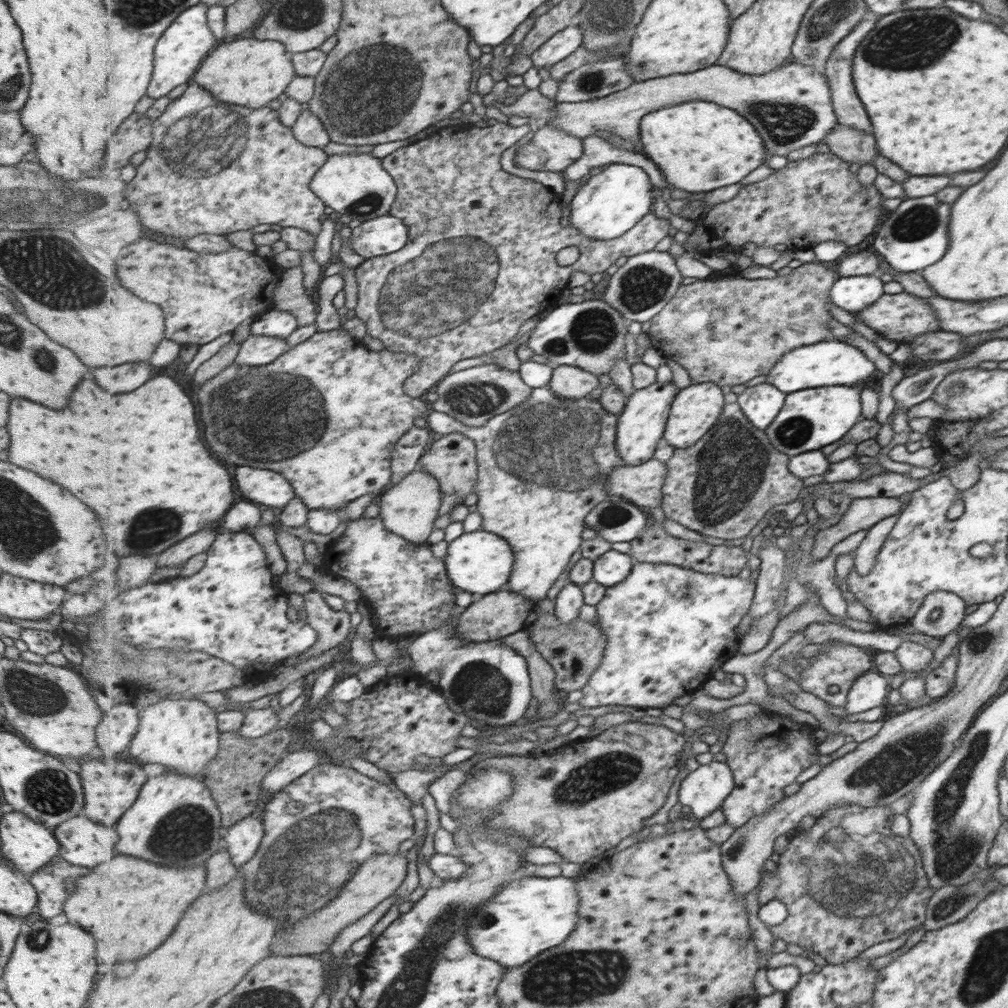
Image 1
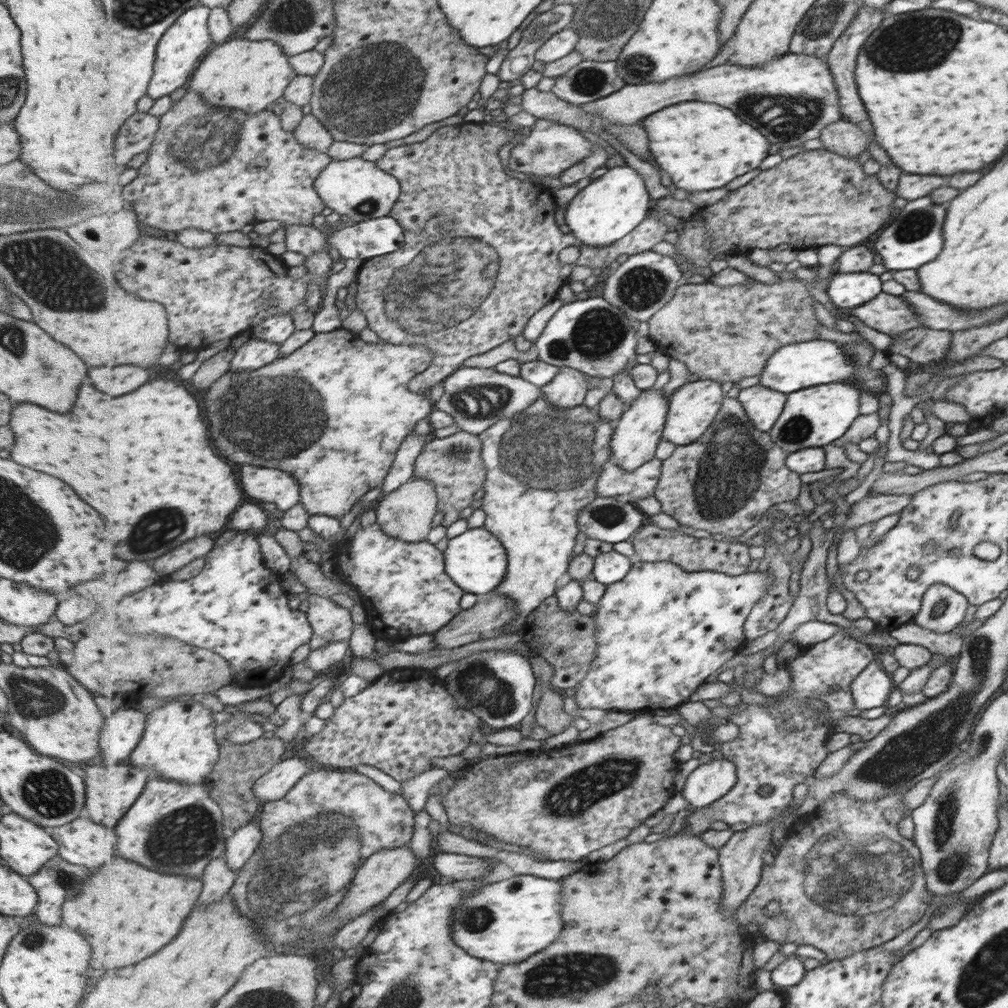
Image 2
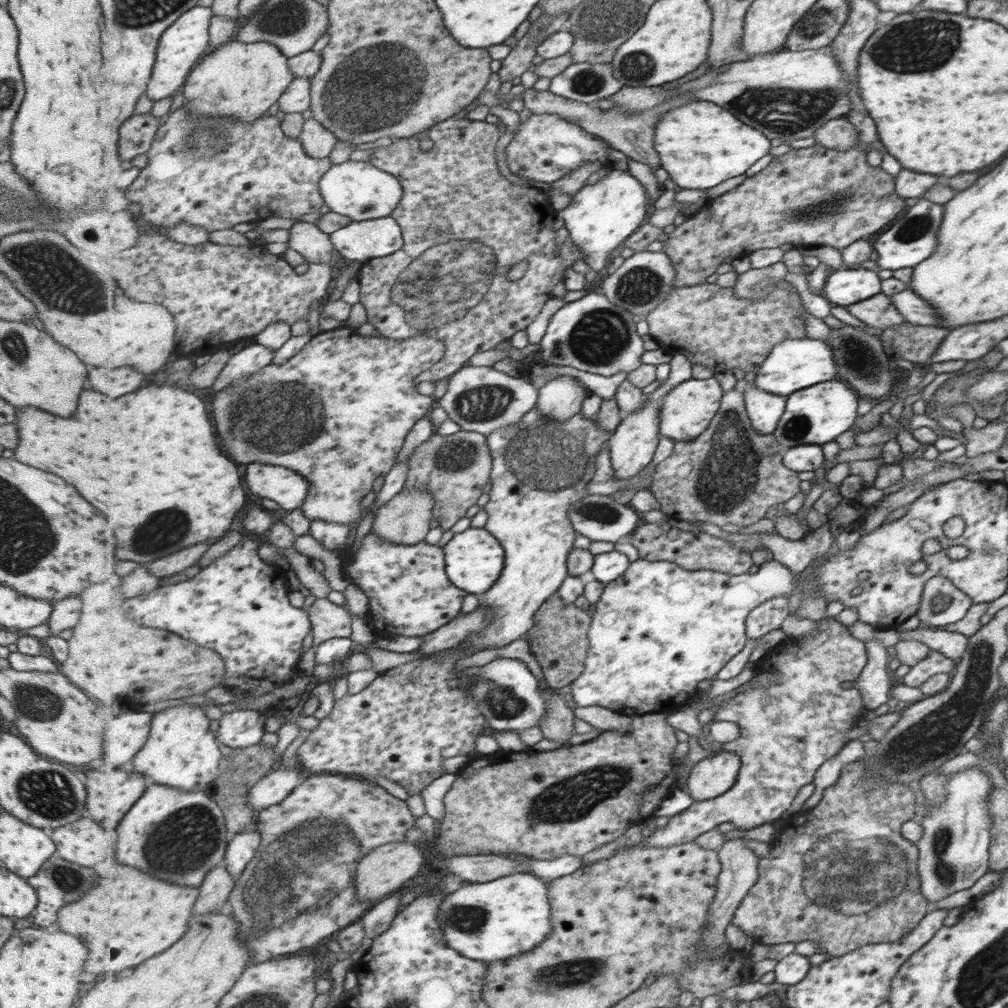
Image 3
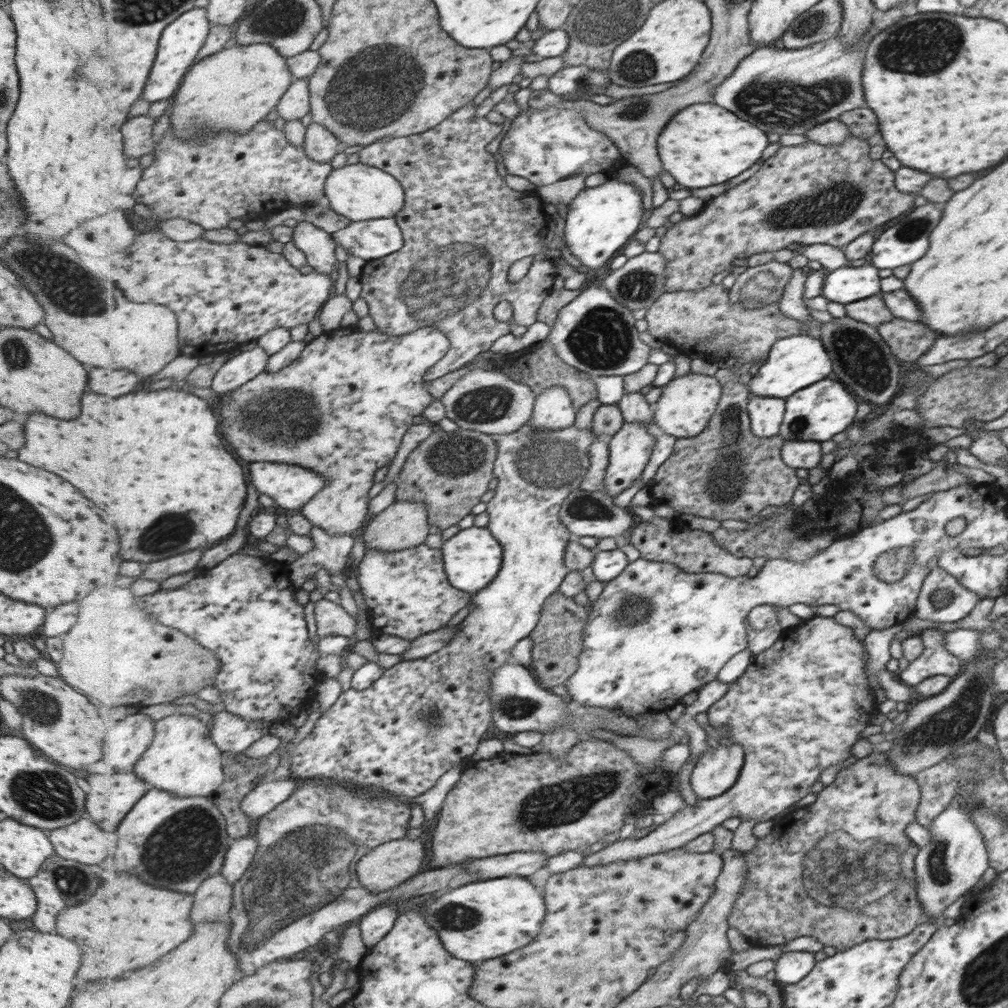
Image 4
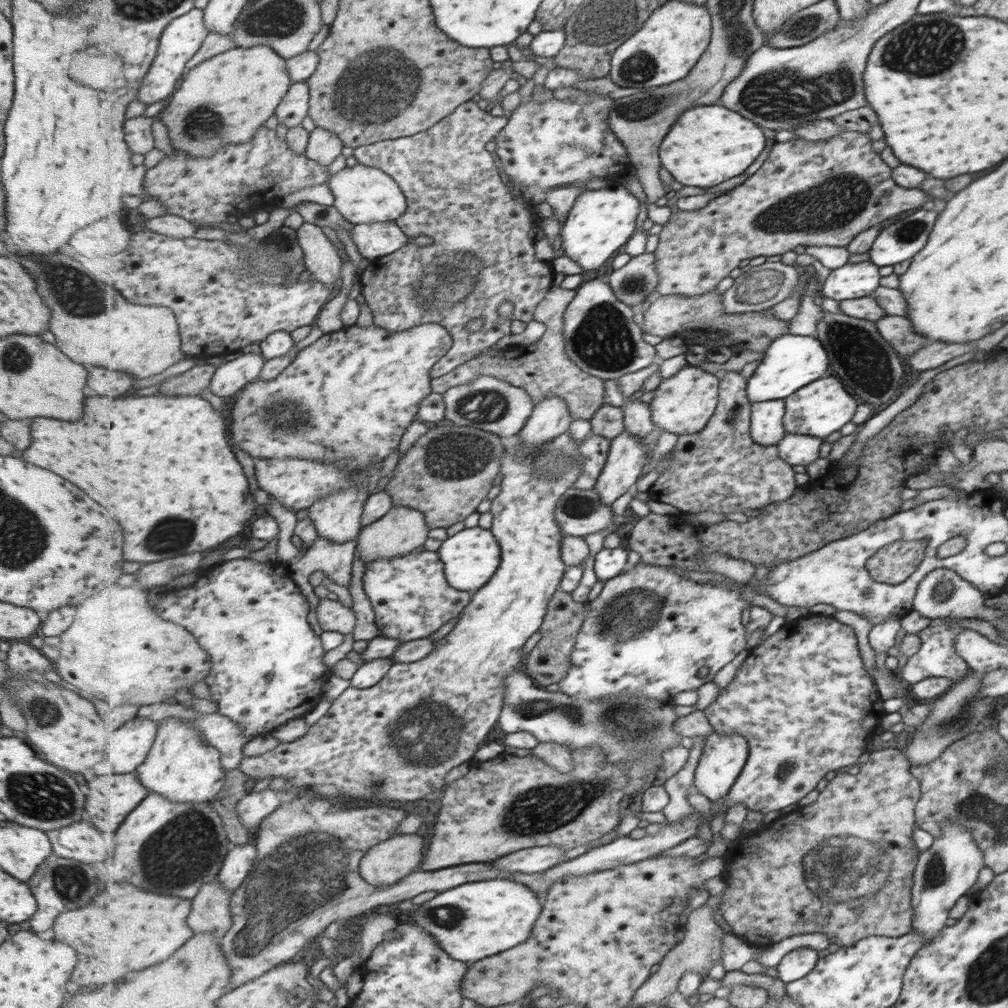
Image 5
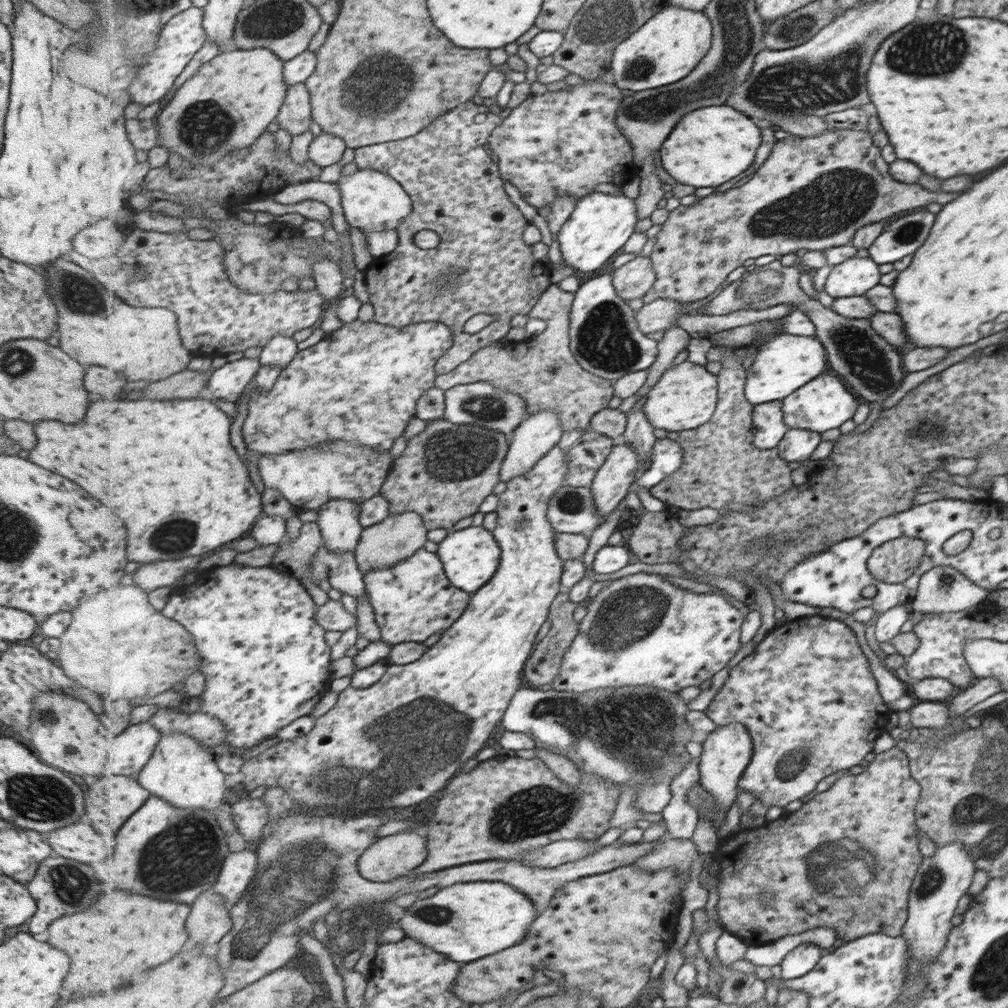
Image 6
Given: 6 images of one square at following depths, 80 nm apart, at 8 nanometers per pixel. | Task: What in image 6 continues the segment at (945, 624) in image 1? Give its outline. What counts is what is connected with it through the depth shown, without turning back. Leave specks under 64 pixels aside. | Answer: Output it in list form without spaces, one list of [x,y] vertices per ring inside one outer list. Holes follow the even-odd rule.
[[[933,566],[920,576],[916,596],[909,608],[923,614],[961,612],[977,606],[988,593],[955,568]]]

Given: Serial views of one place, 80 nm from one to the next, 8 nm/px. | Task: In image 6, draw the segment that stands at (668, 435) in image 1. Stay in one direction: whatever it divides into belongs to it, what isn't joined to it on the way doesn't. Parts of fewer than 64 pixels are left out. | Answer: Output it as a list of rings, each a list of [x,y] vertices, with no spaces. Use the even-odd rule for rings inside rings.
[[[683,361],[679,365],[670,367],[647,394],[643,405],[648,419],[654,428],[662,428],[669,432],[693,430],[707,424],[714,415],[719,403],[719,376],[711,374],[705,365]]]

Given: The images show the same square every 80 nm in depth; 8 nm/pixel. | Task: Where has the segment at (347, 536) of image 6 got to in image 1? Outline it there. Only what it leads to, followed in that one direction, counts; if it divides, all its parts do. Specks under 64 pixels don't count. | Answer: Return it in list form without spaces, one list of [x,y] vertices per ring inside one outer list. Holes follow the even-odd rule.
[[[339,328],[335,330],[317,332],[309,340],[291,347],[284,355],[279,356],[271,364],[254,367],[249,365],[230,364],[223,372],[211,380],[199,386],[199,402],[201,402],[201,422],[205,424],[205,438],[209,440],[209,446],[225,460],[227,464],[237,466],[253,466],[253,468],[265,468],[279,472],[287,477],[296,496],[299,497],[310,510],[333,510],[340,511],[353,500],[367,494],[379,494],[389,489],[393,479],[393,452],[400,443],[400,438],[415,426],[415,418],[419,418],[431,412],[430,404],[405,392],[404,384],[413,373],[419,370],[422,358],[416,354],[403,354],[383,349],[381,351],[369,350],[359,339],[353,338],[347,330]]]

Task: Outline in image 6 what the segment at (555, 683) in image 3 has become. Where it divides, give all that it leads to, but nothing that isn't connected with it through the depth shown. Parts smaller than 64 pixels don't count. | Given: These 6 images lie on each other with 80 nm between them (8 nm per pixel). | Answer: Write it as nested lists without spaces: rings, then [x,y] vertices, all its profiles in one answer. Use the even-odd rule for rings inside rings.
[[[566,590],[557,596],[550,608],[548,620],[551,622],[550,630],[547,635],[536,644],[536,649],[532,652],[529,660],[524,668],[523,678],[531,686],[538,687],[541,684],[552,684],[560,675],[562,664],[564,664],[564,656],[572,647],[572,642],[577,640],[577,636],[581,634],[582,620],[575,620],[575,610],[581,608],[581,604],[571,602],[569,594]]]

